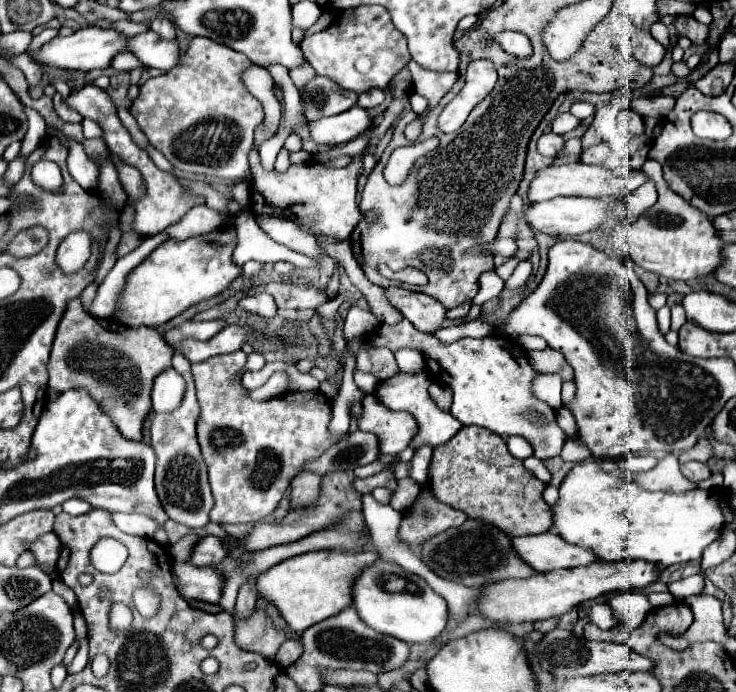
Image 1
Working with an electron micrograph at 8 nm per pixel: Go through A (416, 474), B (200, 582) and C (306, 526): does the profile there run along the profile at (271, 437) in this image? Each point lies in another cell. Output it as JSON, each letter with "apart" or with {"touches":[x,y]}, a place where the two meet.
{"A":"apart","B":"apart","C":{"touches":[260,520]}}

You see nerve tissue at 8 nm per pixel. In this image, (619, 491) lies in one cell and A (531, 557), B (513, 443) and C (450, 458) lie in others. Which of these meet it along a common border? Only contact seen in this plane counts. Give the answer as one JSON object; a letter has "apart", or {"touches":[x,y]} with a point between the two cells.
{"A":{"touches":[573,544]},"B":"apart","C":{"touches":[551,516]}}

